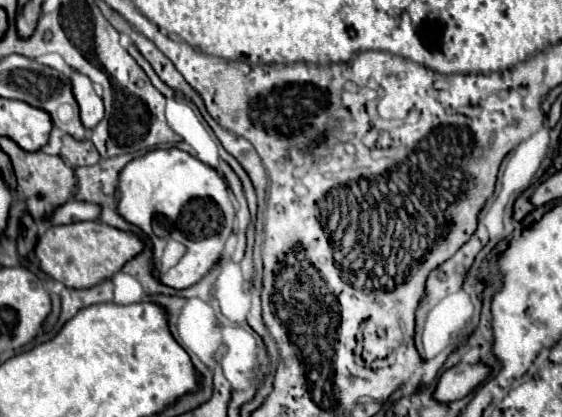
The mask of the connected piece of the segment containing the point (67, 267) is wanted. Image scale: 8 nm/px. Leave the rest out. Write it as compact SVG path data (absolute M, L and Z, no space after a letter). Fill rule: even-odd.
M98 221L52 225L44 229L42 235L38 235L34 247L34 255L40 261L40 269L54 281L60 281L66 287L74 289L92 287L108 279L140 251L142 251L142 241L134 233L126 233Z

